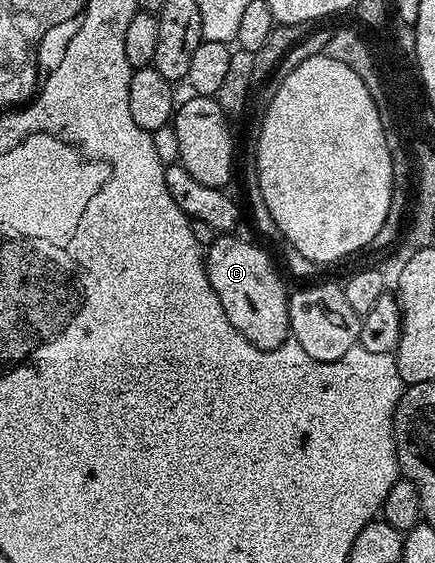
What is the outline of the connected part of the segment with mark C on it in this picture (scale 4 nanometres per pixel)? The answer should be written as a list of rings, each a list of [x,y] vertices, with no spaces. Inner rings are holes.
[[[218,235],[205,250],[208,283],[228,315],[228,323],[261,349],[275,349],[290,337],[290,299],[274,261],[258,245],[238,235]]]

